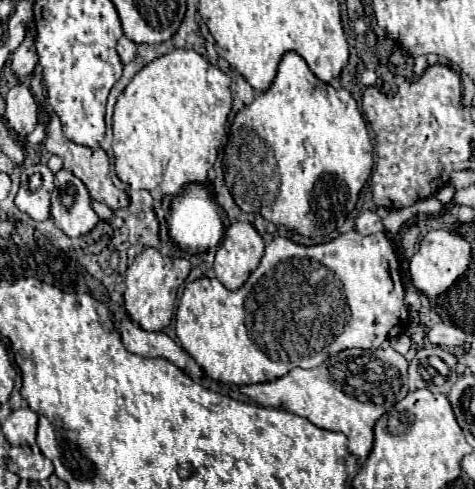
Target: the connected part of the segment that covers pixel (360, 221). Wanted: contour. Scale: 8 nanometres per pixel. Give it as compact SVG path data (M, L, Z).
M366 211L356 219L356 231L362 235L372 235L372 233L380 233L384 231L384 223L382 219L374 213L374 211Z

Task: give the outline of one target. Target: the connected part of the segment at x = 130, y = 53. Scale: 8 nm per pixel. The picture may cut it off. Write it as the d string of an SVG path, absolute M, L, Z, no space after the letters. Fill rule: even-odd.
M120 37L116 51L118 51L122 63L130 63L136 57L136 43L132 43L128 37Z

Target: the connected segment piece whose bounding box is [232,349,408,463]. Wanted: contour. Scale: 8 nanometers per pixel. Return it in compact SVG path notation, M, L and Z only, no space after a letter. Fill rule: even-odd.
M346 349L328 357L314 369L292 369L284 377L270 383L256 383L246 387L234 387L252 397L262 407L278 407L300 415L320 429L340 431L348 437L348 449L364 463L374 447L376 421L394 407L398 393L402 391L400 371L408 367L408 361L394 349Z

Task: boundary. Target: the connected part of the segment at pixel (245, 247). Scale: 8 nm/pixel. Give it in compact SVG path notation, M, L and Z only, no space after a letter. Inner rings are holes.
M252 223L228 225L214 261L218 281L230 291L240 289L248 275L258 267L262 255L264 241Z

